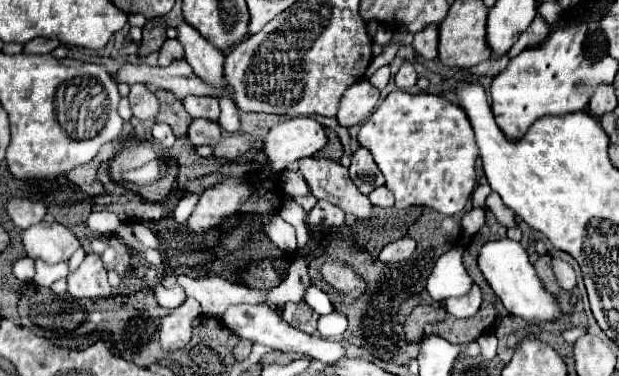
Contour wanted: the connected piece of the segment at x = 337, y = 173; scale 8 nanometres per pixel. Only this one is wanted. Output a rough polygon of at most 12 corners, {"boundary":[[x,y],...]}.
{"boundary":[[302,158],[300,172],[318,200],[358,220],[372,204],[334,160]]}

